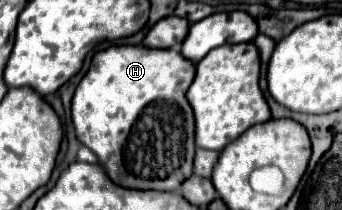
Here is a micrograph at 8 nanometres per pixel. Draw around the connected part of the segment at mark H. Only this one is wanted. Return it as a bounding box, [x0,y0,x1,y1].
[71,46,195,190]

